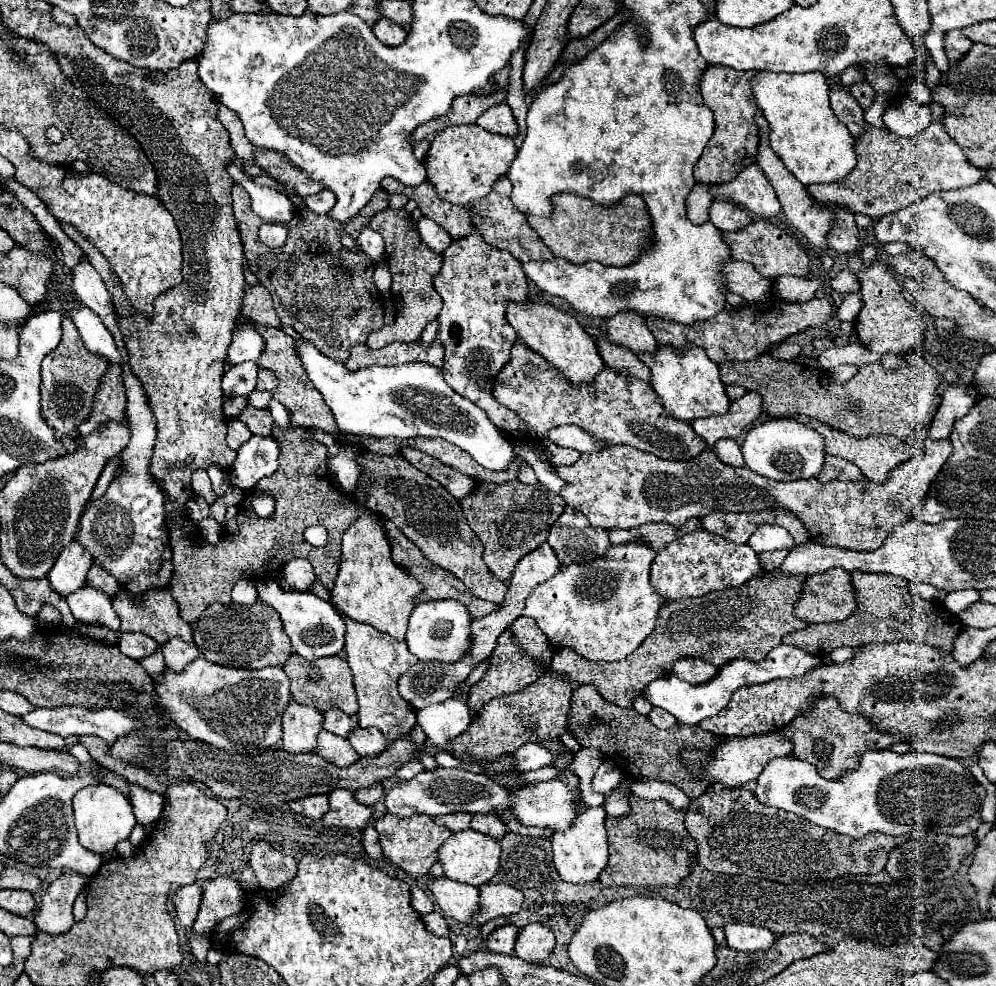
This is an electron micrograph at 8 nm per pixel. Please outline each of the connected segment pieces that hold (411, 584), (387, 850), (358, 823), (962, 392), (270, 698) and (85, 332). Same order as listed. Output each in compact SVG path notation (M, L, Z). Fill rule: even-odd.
M363 514L355 524L351 524L343 534L343 560L335 588L331 592L331 602L343 614L355 622L371 624L393 638L405 638L407 618L415 606L413 598L423 586L405 570L391 562L391 548L383 528L373 514Z
M383 814L375 818L375 830L379 832L381 838L381 848L383 854L395 862L399 868L403 868L411 876L425 876L429 868L437 862L437 850L439 846L451 836L451 830L445 826L437 826L433 818L429 816L409 816L409 818L399 818L393 814Z
M337 788L329 794L329 812L323 816L323 822L339 828L363 828L371 816L373 808L359 804L353 792Z
M961 386L947 388L943 392L941 406L931 422L929 438L931 440L947 440L953 430L953 424L959 418L963 418L975 406L975 402L977 402L977 398L973 398L967 388L961 388Z
M197 658L183 674L167 674L163 680L155 681L154 687L159 694L157 708L165 714L165 728L177 728L189 740L201 740L233 754L259 754L281 740L283 712L291 700L289 678L283 668L227 668Z
M75 308L69 312L69 318L75 322L85 348L104 358L109 359L111 363L121 363L121 354L115 346L115 341L111 332L105 328L101 319L93 314L89 308Z

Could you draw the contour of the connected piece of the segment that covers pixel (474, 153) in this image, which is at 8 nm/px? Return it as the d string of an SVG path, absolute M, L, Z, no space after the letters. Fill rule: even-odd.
M461 124L453 128L449 126L437 134L423 160L423 166L427 170L427 180L435 186L441 200L457 206L467 206L491 192L493 182L507 174L515 154L517 148L507 136L491 134L479 124Z

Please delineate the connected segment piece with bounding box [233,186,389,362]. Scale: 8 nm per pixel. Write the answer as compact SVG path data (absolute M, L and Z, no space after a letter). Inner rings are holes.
M233 186L233 214L243 240L249 270L271 292L273 308L279 320L295 328L325 356L335 362L345 362L351 348L365 344L371 332L385 326L385 320L383 298L373 284L373 262L359 246L353 246L351 250L345 248L341 244L341 236L349 234L351 238L357 238L369 218L389 206L389 194L379 188L365 210L361 210L361 214L345 226L337 226L335 222L329 222L327 216L319 216L309 210L295 210L293 218L285 224L289 238L281 248L269 248L257 238L263 218L255 216L249 204L249 194L241 186Z

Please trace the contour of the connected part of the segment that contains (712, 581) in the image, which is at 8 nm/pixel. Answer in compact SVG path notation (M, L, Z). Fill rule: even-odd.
M695 530L685 534L665 548L661 548L651 564L651 586L665 600L681 600L681 598L697 598L715 590L727 590L749 582L749 578L765 574L757 554L747 544L735 544L727 538L707 532Z

